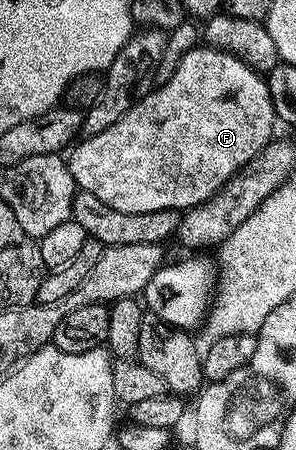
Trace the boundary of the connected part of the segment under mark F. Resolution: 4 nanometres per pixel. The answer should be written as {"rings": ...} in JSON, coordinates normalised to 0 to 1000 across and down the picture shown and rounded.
{"rings":[[[659,102],[611,129],[571,182],[480,213],[368,289],[270,309],[230,344],[230,373],[270,424],[318,431],[409,476],[514,467],[669,464],[733,431],[912,313],[936,282],[932,238],[905,180],[797,124]]]}

